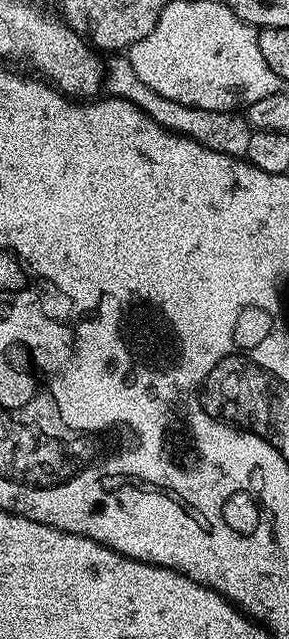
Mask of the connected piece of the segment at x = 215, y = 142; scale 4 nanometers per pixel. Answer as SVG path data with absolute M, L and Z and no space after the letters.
M114 54L105 61L104 88L113 99L132 102L141 112L148 114L152 122L174 132L177 136L192 138L200 142L200 146L208 146L208 150L216 150L220 154L240 157L246 155L248 138L252 129L245 115L237 111L217 112L216 110L200 110L196 106L183 106L180 102L172 102L172 98L164 98L164 94L156 94L152 86L144 86L144 82L136 78L136 70L132 70L129 55Z

